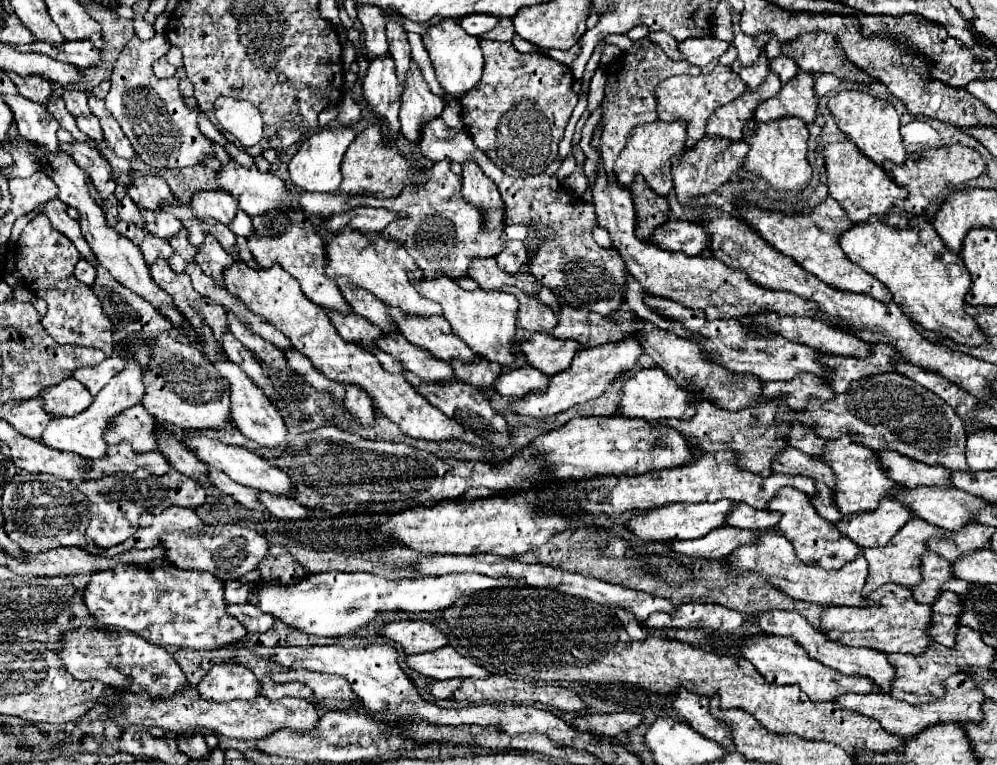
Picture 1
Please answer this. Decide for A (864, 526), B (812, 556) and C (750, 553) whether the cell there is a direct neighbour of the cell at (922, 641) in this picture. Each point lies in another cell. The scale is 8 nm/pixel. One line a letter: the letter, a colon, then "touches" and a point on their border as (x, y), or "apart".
A: apart
B: apart
C: touches (855, 606)

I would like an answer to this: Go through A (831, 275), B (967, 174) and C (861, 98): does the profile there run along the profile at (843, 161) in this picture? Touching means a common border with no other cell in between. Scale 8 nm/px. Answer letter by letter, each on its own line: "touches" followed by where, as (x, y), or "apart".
A: touches (842, 208)
B: touches (896, 184)
C: touches (863, 154)

